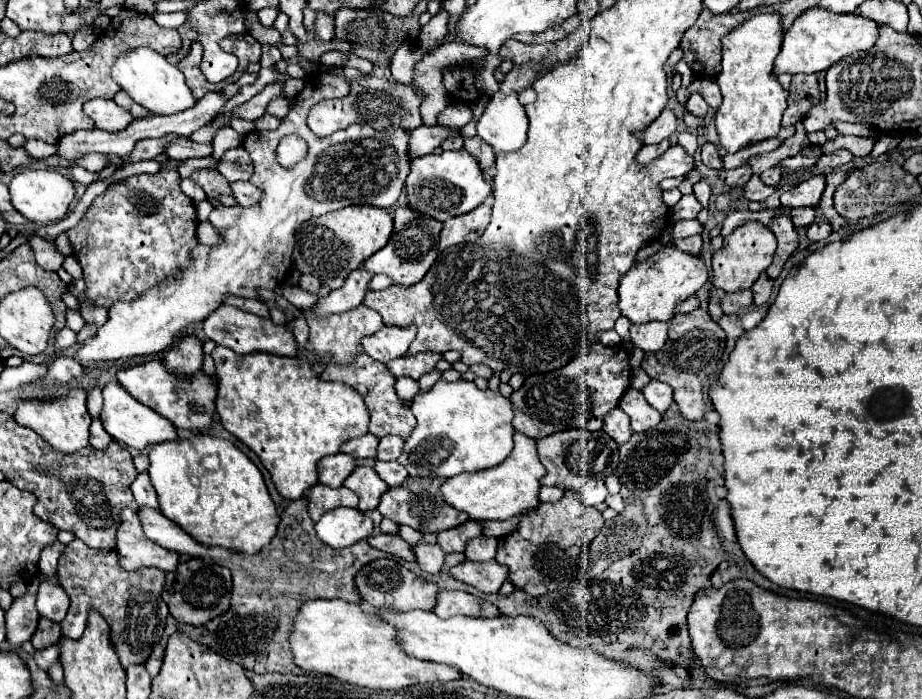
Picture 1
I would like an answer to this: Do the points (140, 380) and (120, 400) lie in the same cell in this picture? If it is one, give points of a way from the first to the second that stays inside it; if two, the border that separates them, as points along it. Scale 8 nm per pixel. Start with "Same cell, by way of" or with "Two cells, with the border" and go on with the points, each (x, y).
Two cells, with the border (117, 381), (133, 398), (137, 399), (137, 402), (148, 406), (151, 410), (157, 412), (158, 415), (164, 416), (171, 424), (174, 424), (176, 429)

